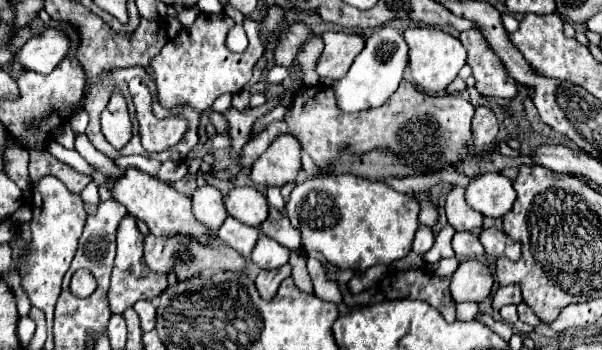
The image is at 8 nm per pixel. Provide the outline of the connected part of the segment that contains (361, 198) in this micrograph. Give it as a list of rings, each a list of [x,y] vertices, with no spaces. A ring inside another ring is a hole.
[[[354,174],[322,176],[298,182],[286,202],[286,214],[302,234],[302,250],[320,252],[330,264],[364,272],[376,264],[404,258],[418,228],[420,204],[384,182],[370,182]]]

